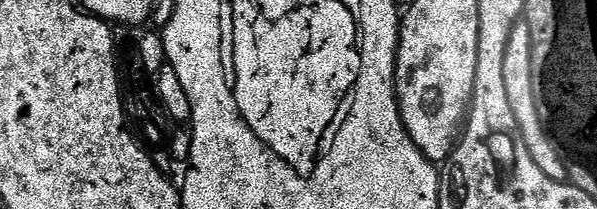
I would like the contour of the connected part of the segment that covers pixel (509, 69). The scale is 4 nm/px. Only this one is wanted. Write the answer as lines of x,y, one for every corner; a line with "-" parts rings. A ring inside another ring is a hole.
521,24
513,28
510,44
506,44
506,60
502,67
506,80
506,93
510,100
510,109
514,112
514,120
518,120
519,135
524,139
526,148
530,148
530,156
534,156
534,164
550,176
555,182
568,181
568,173
560,161
560,151
555,142
548,136
542,124
542,116
538,112
538,100
534,96
534,76
532,75
532,37
527,25

